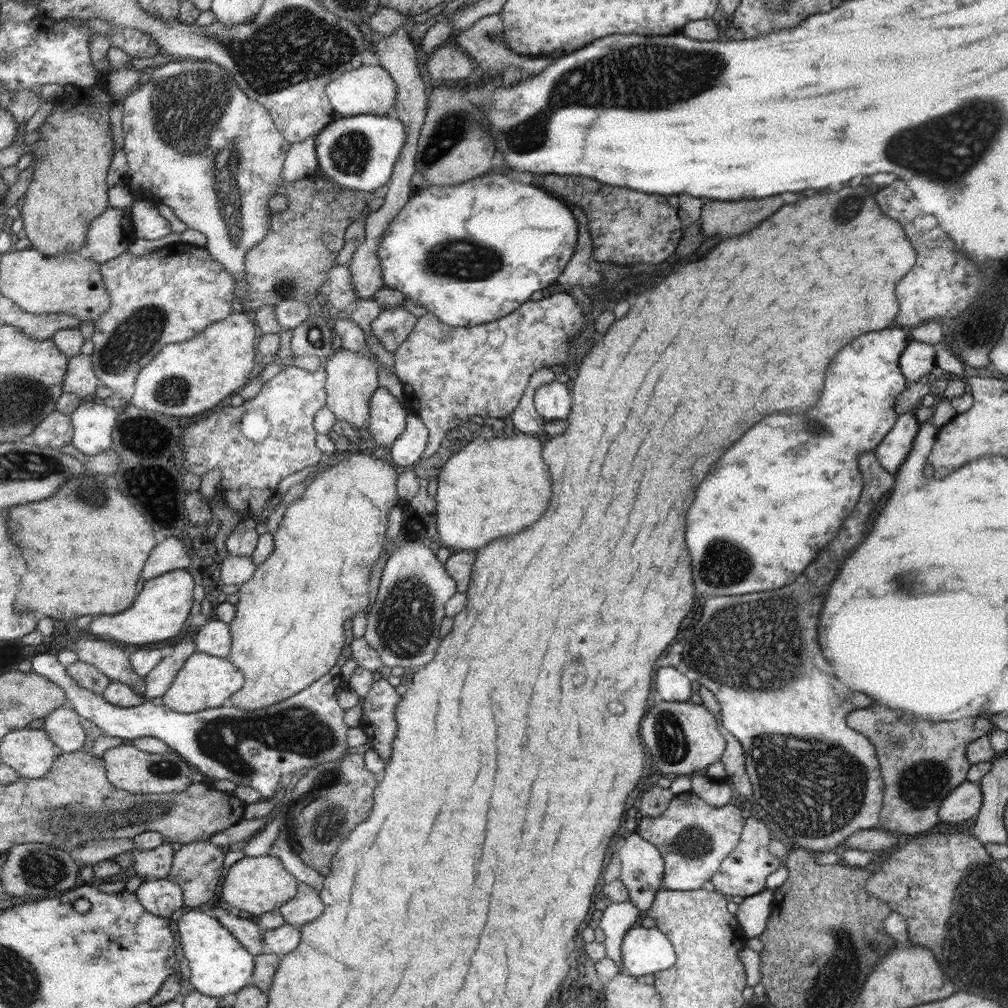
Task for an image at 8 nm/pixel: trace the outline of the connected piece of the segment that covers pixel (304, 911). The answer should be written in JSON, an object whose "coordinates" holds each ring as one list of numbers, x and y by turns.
{"coordinates":[[299,883,295,898,278,909,289,925,300,927,323,914,323,900,314,887]]}

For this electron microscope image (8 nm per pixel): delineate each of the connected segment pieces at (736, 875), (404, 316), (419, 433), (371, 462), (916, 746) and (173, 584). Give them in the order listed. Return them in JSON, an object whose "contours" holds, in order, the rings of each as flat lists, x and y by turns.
{"contours":[[[748,817,748,826,744,825,743,838,728,854,726,860,720,866,719,872,711,878,715,890,720,893,733,896,752,897,766,889,766,880,770,874,776,872,781,867,782,861,768,852,768,842,770,842,770,830,754,817]],[[402,305,388,308,388,310,382,310,372,322,371,334,380,340,380,344,388,352,394,353,408,338,417,322,418,317,408,312]],[[408,416,408,434,400,436,390,447,392,462,401,468,422,459,428,444,429,432,418,416]],[[358,451,347,458,339,461,334,466,329,466,326,470,311,482,303,493,303,497,292,501,286,508,283,519,281,520,277,532,273,535,273,550,268,554,268,558,260,564,252,575,252,578,244,584,238,584,239,589,236,593,239,597,238,603,235,605,236,614,234,621,230,623,229,630,232,638,231,652,228,661,238,667,246,678,246,684,239,693,234,694,229,704,242,710,260,710,266,706,272,706,276,702,282,702,286,698,302,693,308,686,319,681,319,678,328,674,328,670,336,664,336,658,342,652,344,646,344,622,348,618,354,619,358,616,356,612,364,610,368,606,368,576,370,576,370,568,372,564,378,560,380,552,382,552,382,544,384,544,384,534,386,534,386,524,388,524,388,512,396,506,398,500,399,486,396,486,396,472,390,464,386,464,386,460,378,459,372,455,366,455]],[[872,706,872,708,862,708,854,710,848,714,848,726,852,730,860,730,860,734,868,734,872,742,876,742,876,752,880,754,880,762,884,762,884,784,888,786,884,793,884,808,880,814,882,818,882,830,893,834,919,836,925,834,929,828,939,822,939,809,943,804,944,798,963,782,967,781,967,774,970,772,971,761,967,759,967,748,972,741,990,734,994,729,994,724,982,717,966,717,955,721,942,721,932,726,932,720,922,720,918,726,918,720,908,712,892,712,884,706]],[[186,569,173,570,147,580,132,610,115,615,102,615,92,620,88,629,89,634,102,640,109,639,123,646,124,644,152,644,152,642,171,640,176,634,180,634,184,622,189,620,194,586,196,584]]]}

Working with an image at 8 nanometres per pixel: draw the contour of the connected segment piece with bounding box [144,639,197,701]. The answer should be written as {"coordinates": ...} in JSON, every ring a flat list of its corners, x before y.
{"coordinates":[[184,640,174,648,174,654,162,658,159,664,145,676,147,689,145,690,145,701,163,697,171,688,171,683,176,679,178,672,184,667,188,658,197,652,193,640]]}

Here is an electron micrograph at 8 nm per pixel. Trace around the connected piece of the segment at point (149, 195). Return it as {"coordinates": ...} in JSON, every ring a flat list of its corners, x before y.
{"coordinates":[[174,59,160,68,156,68,146,84,134,91,124,100,123,128,125,134,125,152,130,162,130,171,126,174,123,183,130,188,131,195,136,201,147,201,154,205,170,207,176,217,187,225,190,230,198,230,206,236,205,249,216,259,216,262,223,263,223,266,236,278,236,298,246,295,247,285,245,284,245,272,247,268,247,254,250,249,264,241,264,237,270,233,272,228,272,212,269,210,268,202,277,194,282,183,281,173,287,159,287,153,291,146,283,138,283,132,276,126,272,114,268,114,267,107,263,103,251,99,244,90,238,88,235,76,218,63,212,61,178,60]]}

